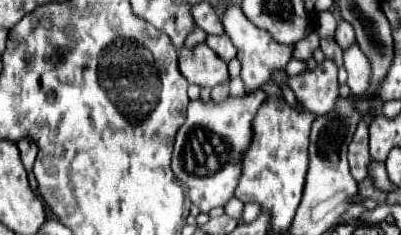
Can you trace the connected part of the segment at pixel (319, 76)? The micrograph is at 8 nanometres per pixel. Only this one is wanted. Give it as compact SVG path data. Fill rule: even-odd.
M326 58L318 64L316 70L304 72L288 78L288 86L294 90L296 98L302 96L302 104L314 114L326 114L334 108L338 100L338 80L336 80L336 64Z

